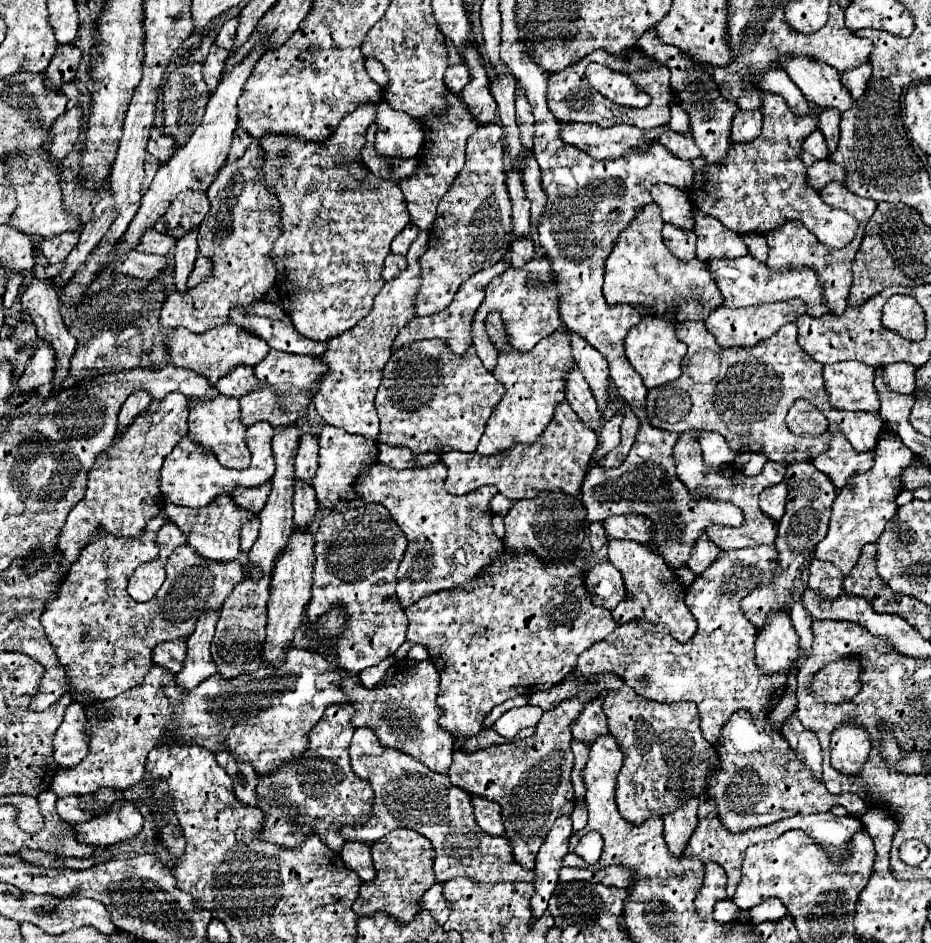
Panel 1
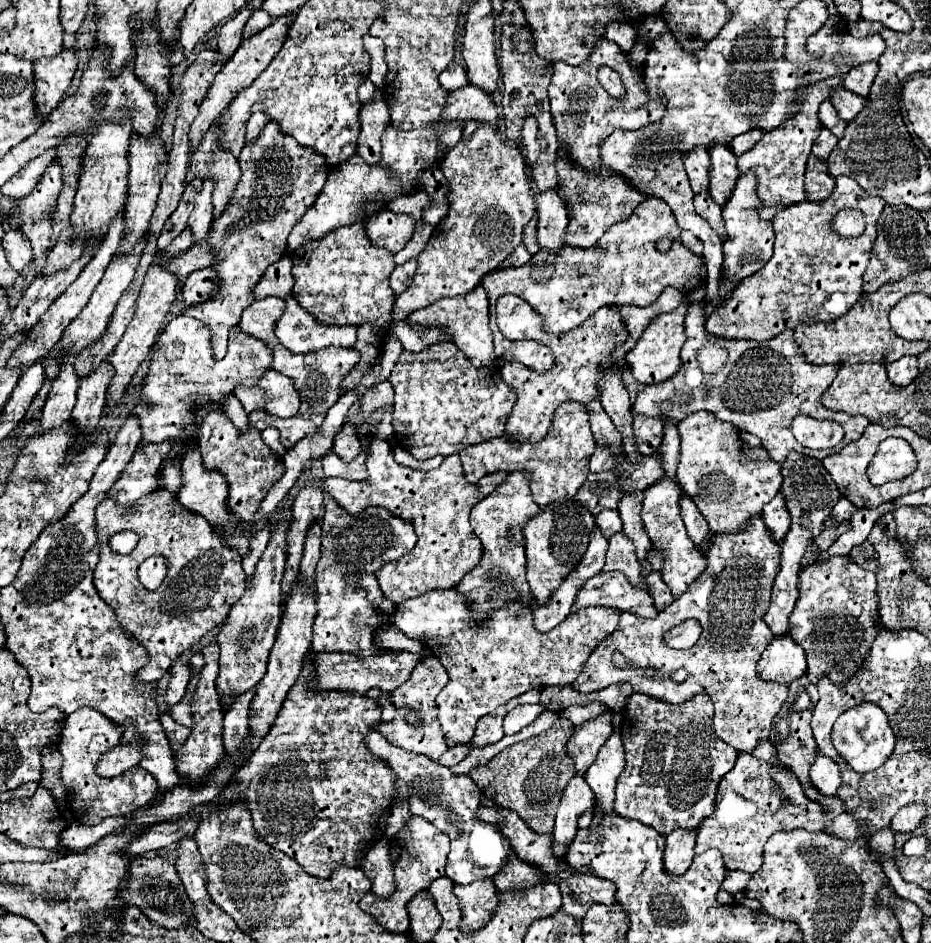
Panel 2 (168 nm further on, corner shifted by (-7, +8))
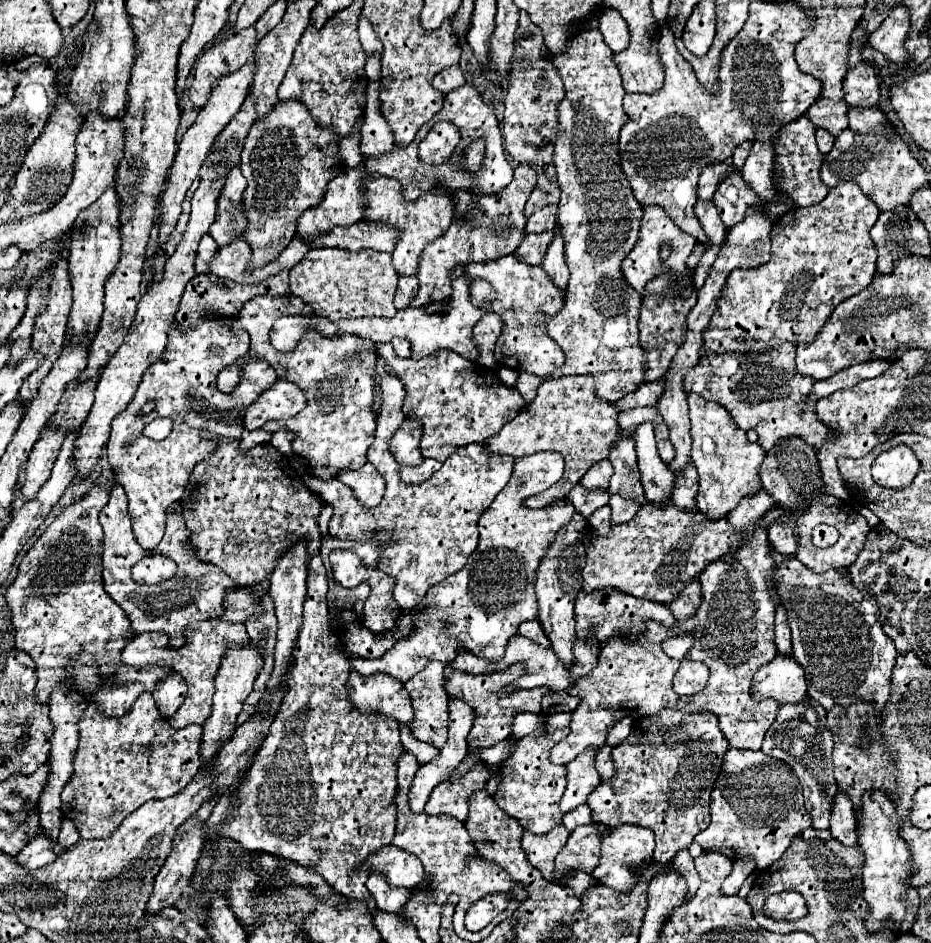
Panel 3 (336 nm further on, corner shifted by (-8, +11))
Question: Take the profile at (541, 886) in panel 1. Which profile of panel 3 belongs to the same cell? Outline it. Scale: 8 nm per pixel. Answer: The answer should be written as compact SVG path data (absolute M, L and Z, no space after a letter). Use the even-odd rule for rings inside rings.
M586 750L578 758L566 764L568 768L568 786L560 800L562 814L572 812L580 804L586 802L588 794L602 782L600 774L594 770L594 756L596 750Z

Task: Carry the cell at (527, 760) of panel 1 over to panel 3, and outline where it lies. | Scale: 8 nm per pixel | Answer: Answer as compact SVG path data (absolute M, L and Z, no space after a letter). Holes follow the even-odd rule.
M556 728L554 732L534 730L512 744L508 758L496 770L500 776L500 784L494 794L496 804L534 834L546 834L562 822L558 802L566 788L566 768L550 762L550 750L566 736L568 728Z

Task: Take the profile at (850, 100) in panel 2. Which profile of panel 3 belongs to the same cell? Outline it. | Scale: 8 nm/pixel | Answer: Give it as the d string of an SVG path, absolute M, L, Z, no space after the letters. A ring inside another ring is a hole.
M848 108L850 130L854 132L880 132L886 124L884 112L880 108Z

